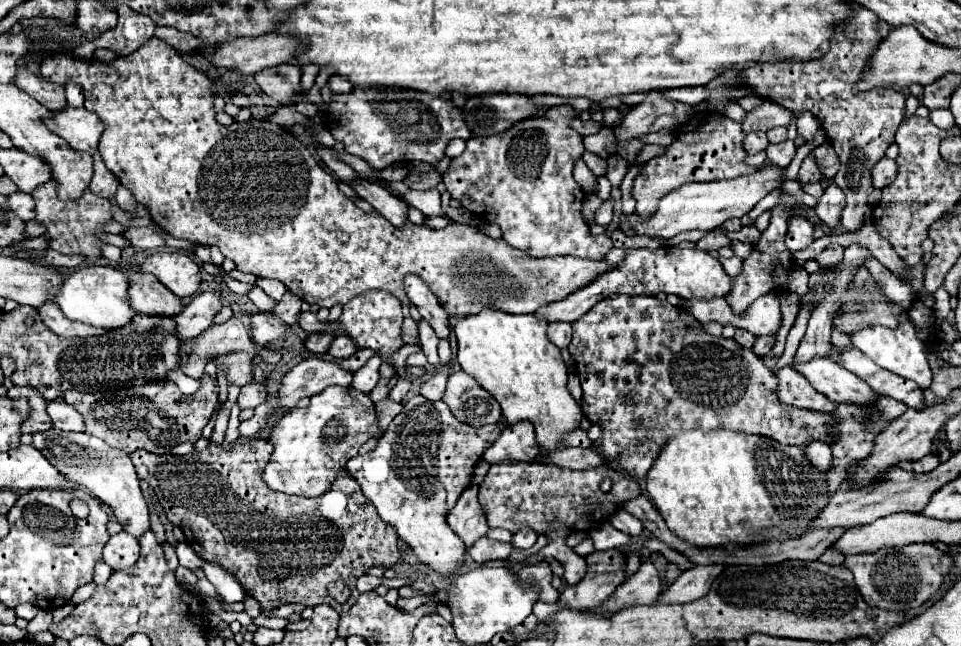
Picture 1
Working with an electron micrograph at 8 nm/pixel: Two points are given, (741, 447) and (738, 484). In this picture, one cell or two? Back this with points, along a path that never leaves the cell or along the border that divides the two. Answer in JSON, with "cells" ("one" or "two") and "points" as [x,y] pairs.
{"cells":"one","points":[[740,466]]}

